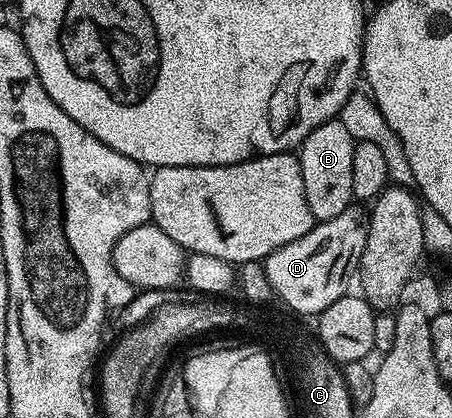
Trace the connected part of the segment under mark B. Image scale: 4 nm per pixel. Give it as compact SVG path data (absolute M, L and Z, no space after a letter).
M339 120L319 124L319 128L311 131L300 144L303 192L307 196L307 208L311 208L318 223L331 220L354 201L351 192L351 156L354 145L355 139L351 132L347 132Z

